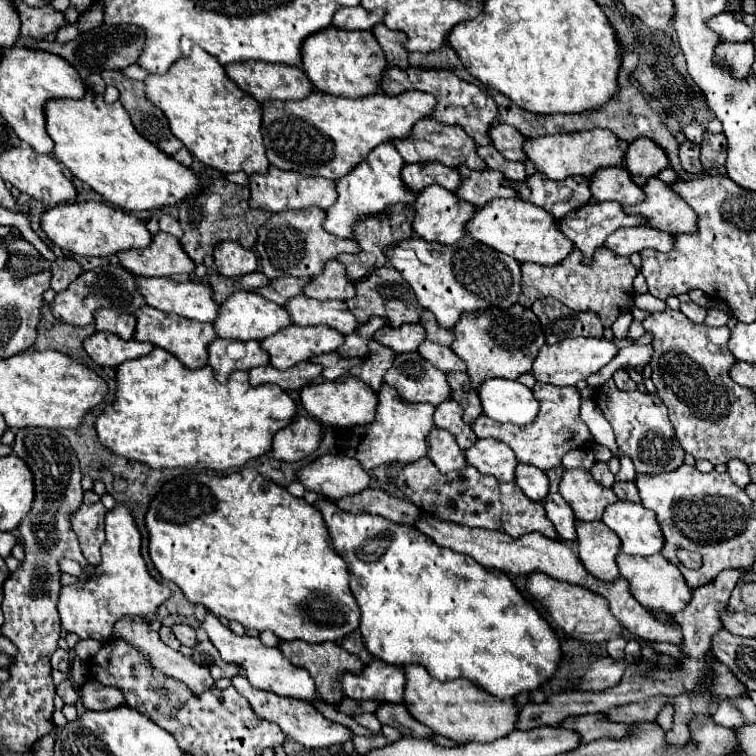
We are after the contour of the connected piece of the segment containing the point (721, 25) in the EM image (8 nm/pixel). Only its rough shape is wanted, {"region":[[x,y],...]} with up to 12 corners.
{"region":[[722,12],[708,26],[732,42],[752,40],[752,28]]}

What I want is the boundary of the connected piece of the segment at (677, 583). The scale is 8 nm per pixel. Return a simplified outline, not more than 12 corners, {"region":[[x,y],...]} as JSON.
{"region":[[618,554],[620,576],[648,610],[674,616],[692,590],[662,554]]}

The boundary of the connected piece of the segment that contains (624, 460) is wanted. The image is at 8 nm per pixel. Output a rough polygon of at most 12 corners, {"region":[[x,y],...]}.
{"region":[[628,456],[620,458],[618,480],[634,480],[636,471]]}

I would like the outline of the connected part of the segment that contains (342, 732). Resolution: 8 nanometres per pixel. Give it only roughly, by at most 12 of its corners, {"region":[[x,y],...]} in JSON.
{"region":[[238,674],[252,710],[304,748],[342,746],[352,730],[310,702],[264,692]]}

